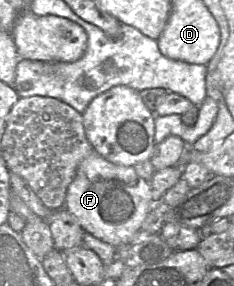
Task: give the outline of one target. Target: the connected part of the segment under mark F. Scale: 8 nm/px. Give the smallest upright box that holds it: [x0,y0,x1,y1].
[64,151,153,247]

